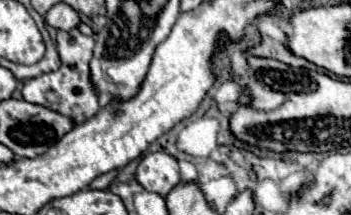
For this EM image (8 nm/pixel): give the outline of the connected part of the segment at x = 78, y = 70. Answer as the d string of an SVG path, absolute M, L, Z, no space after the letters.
M77 29L71 31L57 31L57 51L61 57L61 67L55 73L43 73L35 79L29 79L21 93L23 99L35 105L43 105L51 111L57 111L65 117L69 117L73 123L83 123L91 119L99 111L99 97L93 91L93 85L89 81L89 59L93 57L93 37L87 37L79 33Z

